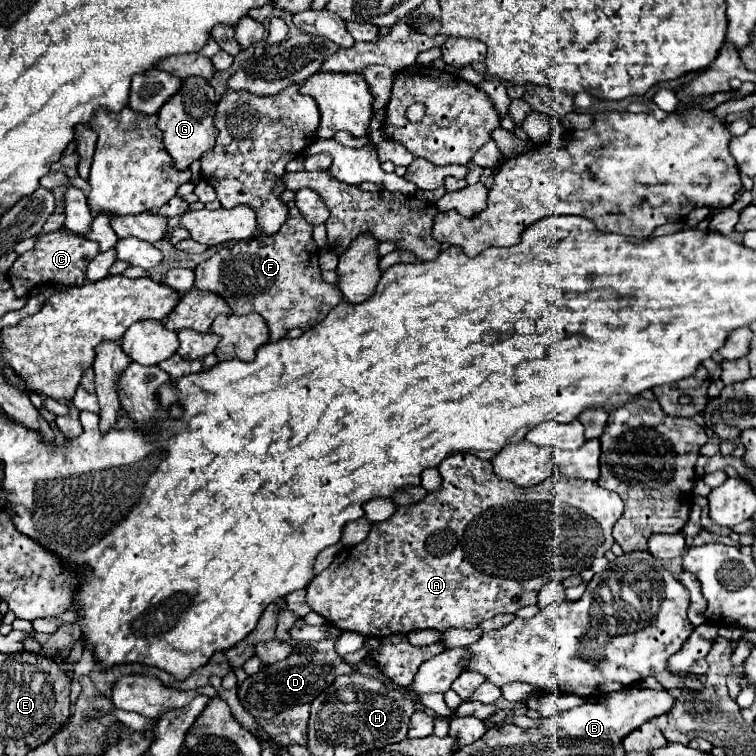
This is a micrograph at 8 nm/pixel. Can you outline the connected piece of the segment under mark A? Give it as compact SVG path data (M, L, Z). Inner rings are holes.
M456 453L456 455L446 457L440 463L438 471L442 475L442 487L438 491L428 493L426 499L422 499L416 505L398 507L390 519L372 525L368 537L362 543L342 549L334 557L332 565L310 581L310 585L306 587L306 603L310 605L312 611L322 615L328 625L338 627L342 631L356 631L356 633L360 633L364 637L378 637L378 639L382 639L386 635L392 635L392 633L410 633L410 631L418 631L418 629L450 629L450 627L474 629L484 619L490 619L490 617L494 617L498 613L516 613L522 607L536 605L538 603L536 595L548 581L564 581L570 575L582 573L584 569L590 567L590 563L596 557L602 557L614 545L612 525L622 515L624 501L616 493L602 489L594 481L570 481L562 473L552 473L552 477L548 477L548 481L542 481L536 487L526 487L524 489L524 487L512 485L510 481L498 479L492 473L490 461L478 459L472 453Z

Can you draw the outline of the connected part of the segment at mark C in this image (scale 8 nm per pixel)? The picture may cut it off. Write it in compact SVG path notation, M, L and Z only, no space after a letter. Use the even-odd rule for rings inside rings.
M60 231L40 235L34 249L20 255L12 269L8 271L8 279L12 281L12 289L16 297L26 297L34 287L46 283L60 285L84 285L88 263L100 253L100 245L96 241L82 239L78 235L62 235Z

